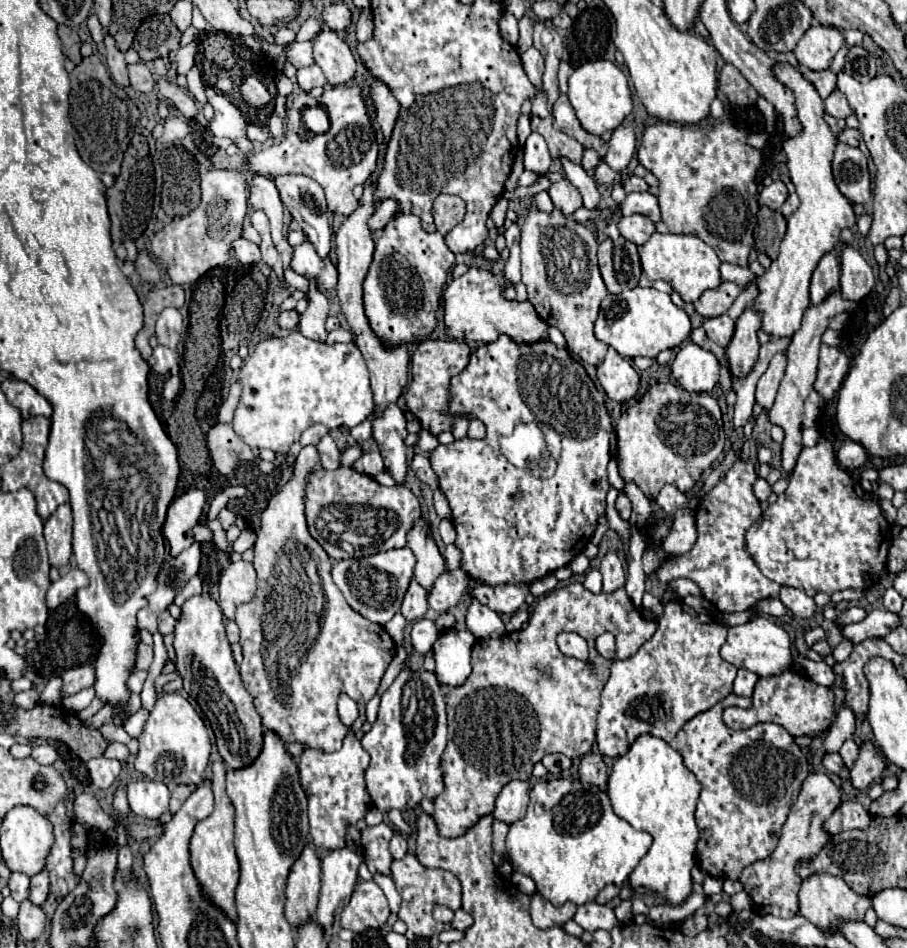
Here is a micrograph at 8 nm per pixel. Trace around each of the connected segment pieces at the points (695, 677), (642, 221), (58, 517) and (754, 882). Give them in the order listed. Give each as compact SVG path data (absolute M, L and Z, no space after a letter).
M679 601L665 603L655 635L629 659L615 661L601 693L597 745L601 755L619 757L641 733L671 741L697 713L707 711L733 691L737 667L719 657L727 627L711 615L697 615Z
M631 215L631 217L621 217L619 223L619 233L629 239L631 243L635 243L637 247L641 247L655 231L655 225L651 223L649 217L645 215Z
M59 505L57 511L45 521L45 541L49 551L49 563L57 569L67 565L73 555L71 529L73 529L73 517L71 517L69 505Z
M811 773L805 779L801 793L795 801L795 805L789 811L789 817L783 825L779 845L767 859L759 859L745 867L739 881L743 883L745 891L751 895L755 903L757 913L771 913L777 917L793 917L799 911L799 885L801 879L795 873L795 863L799 859L811 859L821 851L821 847L827 843L829 835L821 829L823 821L835 811L835 807L841 803L841 791L835 787L827 773Z

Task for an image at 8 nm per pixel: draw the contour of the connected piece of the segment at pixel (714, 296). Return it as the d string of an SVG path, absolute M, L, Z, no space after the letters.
M723 281L717 289L709 289L701 295L699 301L695 301L695 311L699 315L703 315L705 319L709 317L719 317L723 315L731 305L733 301L741 295L741 287L735 285L735 283L729 283L729 281Z

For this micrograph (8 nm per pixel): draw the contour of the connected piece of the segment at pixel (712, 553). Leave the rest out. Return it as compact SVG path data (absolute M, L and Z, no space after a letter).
M737 449L735 463L731 465L731 469L719 479L719 483L709 493L705 493L705 497L695 509L699 537L691 551L683 555L671 555L655 571L661 583L669 583L669 579L687 577L697 583L703 597L709 603L713 603L721 613L747 611L759 599L779 597L779 585L759 571L759 567L745 549L745 533L751 525L755 525L761 519L759 501L751 491L755 479L757 475L753 463L743 459L741 449Z

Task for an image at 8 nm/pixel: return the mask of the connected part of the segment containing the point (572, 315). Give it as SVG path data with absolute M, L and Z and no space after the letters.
M531 205L521 225L521 273L527 299L539 317L565 335L567 349L573 357L597 367L605 357L607 345L595 339L593 323L599 313L599 303L607 295L607 287L597 265L595 233L585 223L571 221L557 207L545 213Z

